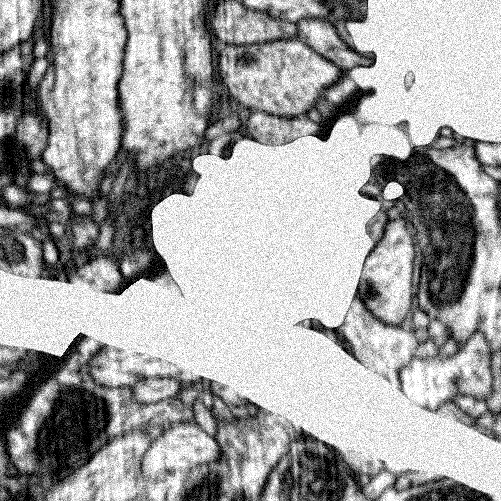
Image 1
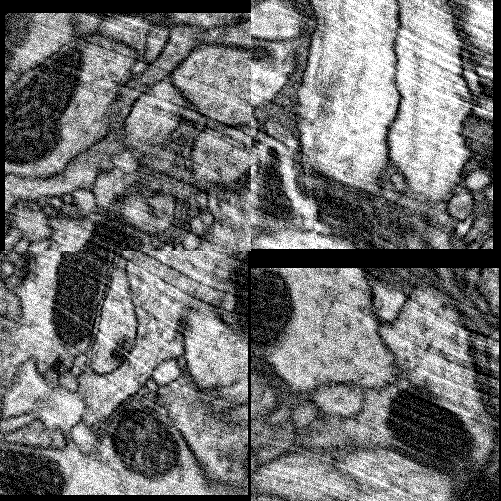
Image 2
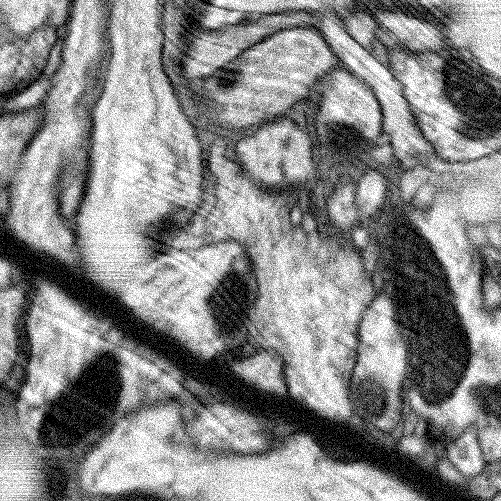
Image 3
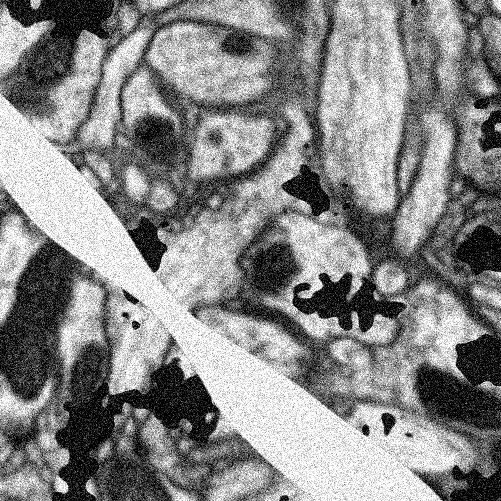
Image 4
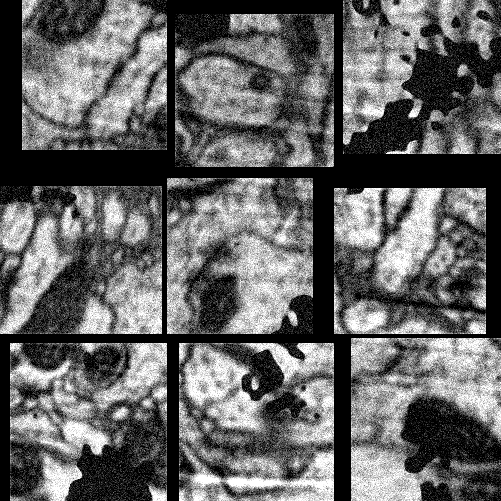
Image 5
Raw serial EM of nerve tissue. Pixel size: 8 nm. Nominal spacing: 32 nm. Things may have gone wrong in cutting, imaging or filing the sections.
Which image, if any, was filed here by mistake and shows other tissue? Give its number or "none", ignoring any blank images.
none

